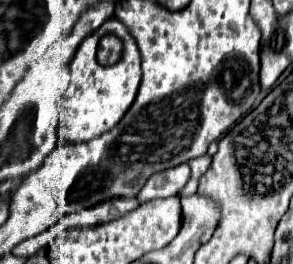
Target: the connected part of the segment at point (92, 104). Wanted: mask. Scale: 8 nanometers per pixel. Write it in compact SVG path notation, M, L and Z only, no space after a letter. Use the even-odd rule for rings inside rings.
M116 17L108 19L98 31L94 31L80 43L78 51L74 53L74 59L70 61L70 75L72 75L70 87L66 95L62 95L60 103L62 123L58 131L64 139L72 143L86 143L116 127L136 99L142 71L140 71L140 51L134 37L130 37L128 29ZM104 35L116 35L124 43L122 57L112 65L112 69L96 61L96 47L100 43L100 37Z

